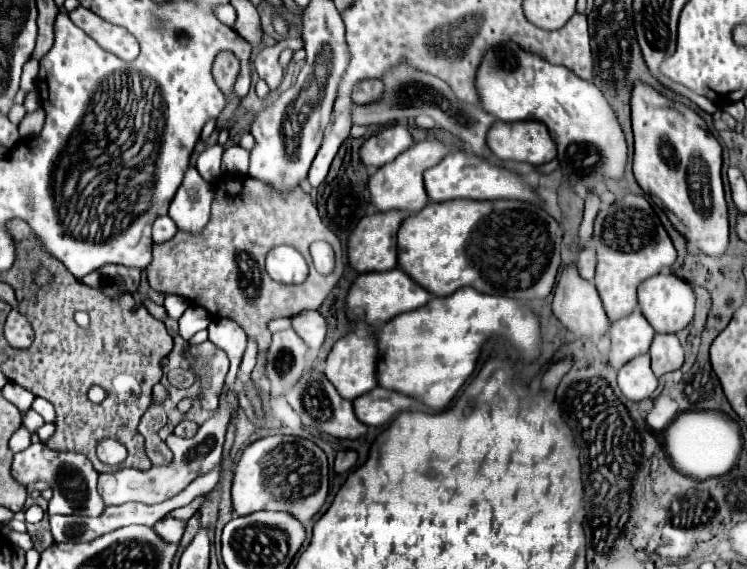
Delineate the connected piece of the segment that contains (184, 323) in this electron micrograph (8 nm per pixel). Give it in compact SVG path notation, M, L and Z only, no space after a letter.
M191 306L179 318L179 334L183 340L189 340L195 332L205 330L209 326L209 322L211 322L211 316L207 310L199 310L199 308Z

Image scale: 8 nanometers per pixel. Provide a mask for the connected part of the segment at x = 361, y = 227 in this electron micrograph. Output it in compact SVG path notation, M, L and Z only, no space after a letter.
M395 210L363 216L353 228L347 242L347 256L349 256L351 268L357 272L393 270L397 266L397 230L401 226L401 220L403 220L403 214Z

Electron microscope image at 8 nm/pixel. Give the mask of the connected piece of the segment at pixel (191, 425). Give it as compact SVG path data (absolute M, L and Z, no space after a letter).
M183 420L183 422L175 426L173 434L179 436L179 438L191 438L191 436L197 434L197 430L199 430L199 426L197 426L195 422L191 422L191 420Z

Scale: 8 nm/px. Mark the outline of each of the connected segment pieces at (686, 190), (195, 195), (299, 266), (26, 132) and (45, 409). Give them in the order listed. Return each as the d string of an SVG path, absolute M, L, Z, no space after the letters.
M635 80L631 90L631 126L635 136L633 174L637 184L651 196L651 200L665 212L673 212L689 230L689 244L697 246L709 256L723 254L729 244L727 202L721 180L721 144L707 132L705 120L689 106L663 96L653 86Z
M189 166L183 184L179 186L169 206L169 218L177 224L179 230L199 234L211 218L213 196L213 186L205 182L193 166Z
M277 246L266 256L269 276L283 284L299 284L307 278L307 262L293 246Z
M37 108L35 112L25 114L25 118L23 118L21 124L19 124L21 136L23 136L23 138L33 138L33 136L37 136L37 134L41 132L41 128L43 128L43 122L45 122L43 118L45 118L43 108Z
M35 398L33 410L39 412L45 418L45 422L53 422L55 420L55 408L47 400L43 400L43 398Z

